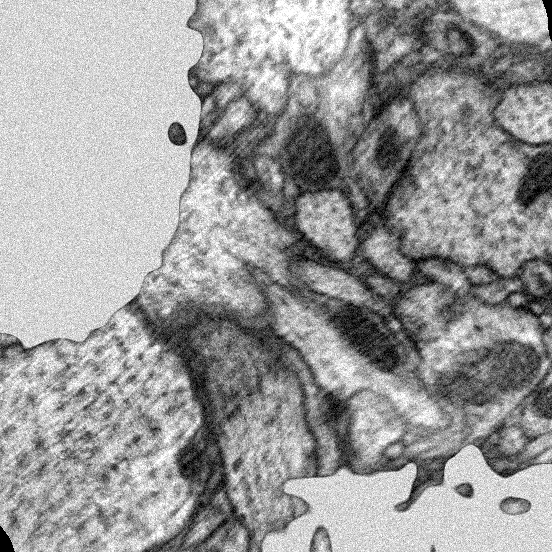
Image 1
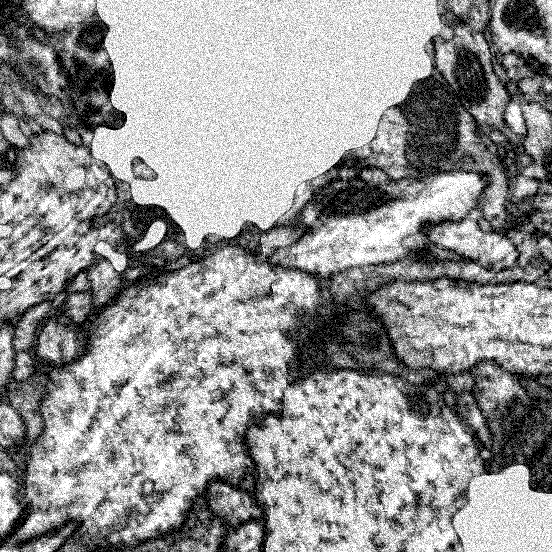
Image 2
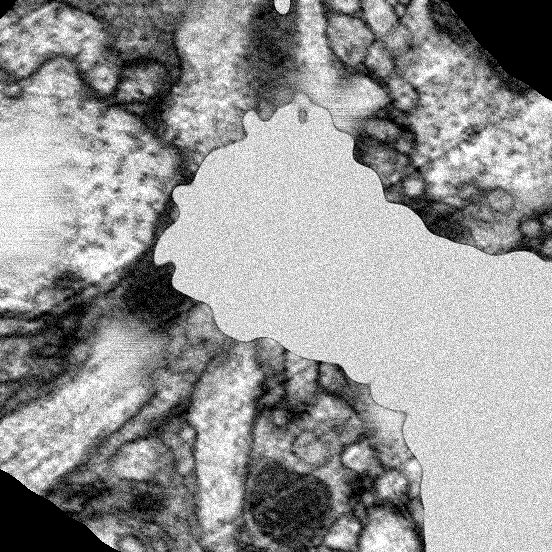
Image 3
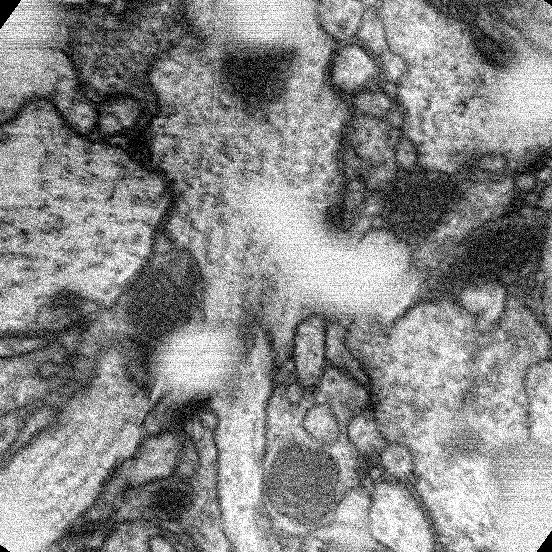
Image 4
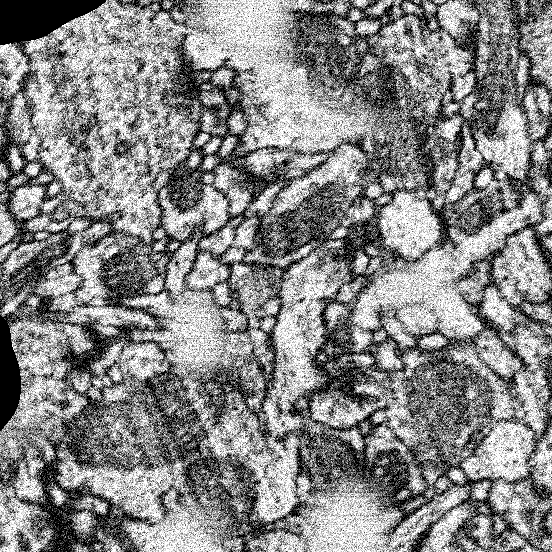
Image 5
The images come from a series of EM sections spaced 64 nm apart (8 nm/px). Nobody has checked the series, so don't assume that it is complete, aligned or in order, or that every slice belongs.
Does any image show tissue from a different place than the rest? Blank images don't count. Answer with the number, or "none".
5

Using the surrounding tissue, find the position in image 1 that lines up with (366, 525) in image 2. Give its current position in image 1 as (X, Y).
(47, 436)

